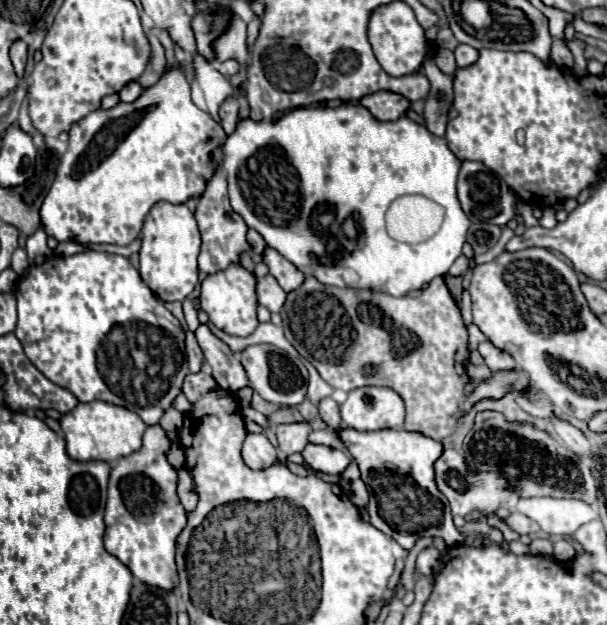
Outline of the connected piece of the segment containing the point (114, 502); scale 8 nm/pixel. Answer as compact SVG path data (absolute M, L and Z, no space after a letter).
M155 424L155 426L147 426L147 430L145 430L145 434L143 434L143 446L141 446L141 450L135 452L135 454L129 454L129 456L119 458L117 464L111 468L109 486L107 486L107 506L105 506L105 526L107 526L107 528L105 528L105 548L107 548L107 552L113 554L115 558L119 558L119 560L131 570L131 574L133 574L135 578L139 578L143 584L147 584L147 586L157 586L157 588L161 588L161 590L165 590L165 592L173 592L173 590L177 588L175 540L177 540L177 536L181 534L181 530L187 526L187 512L185 512L185 508L183 508L183 504L179 502L179 496L177 496L177 482L179 482L179 478L177 478L177 470L175 470L175 468L169 464L169 460L167 460L169 446L171 446L171 440L169 440L167 432L165 432L159 424Z

